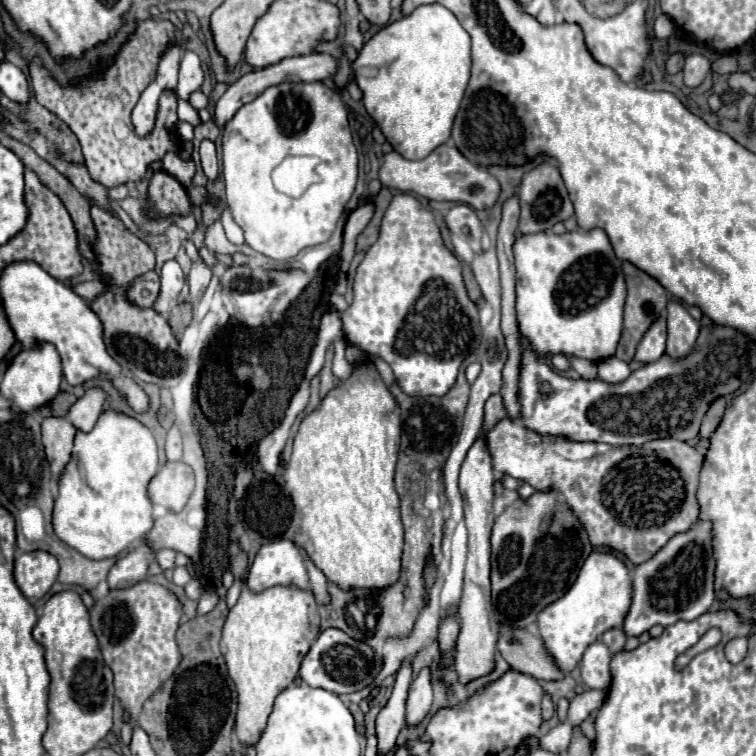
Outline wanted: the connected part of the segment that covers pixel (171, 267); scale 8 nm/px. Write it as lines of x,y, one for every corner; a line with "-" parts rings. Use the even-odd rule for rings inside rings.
168,260
162,266
160,278
162,278
162,288
160,288
160,296
154,304
154,310
160,314
168,314
170,306
174,304
174,298
178,298
182,286
184,286
184,272
176,260

